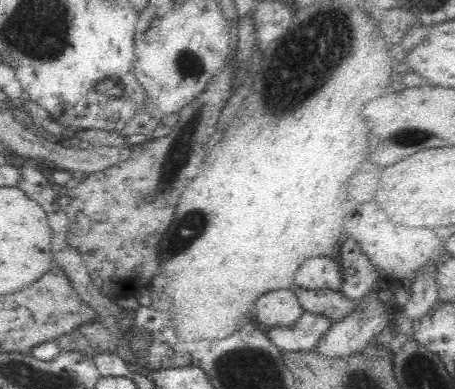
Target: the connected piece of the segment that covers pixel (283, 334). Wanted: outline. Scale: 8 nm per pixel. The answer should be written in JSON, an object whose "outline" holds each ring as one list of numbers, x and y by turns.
{"outline":[[304,312,294,329,280,327,263,328,265,335,282,352,299,352,312,350,331,327,326,317,316,317]]}

